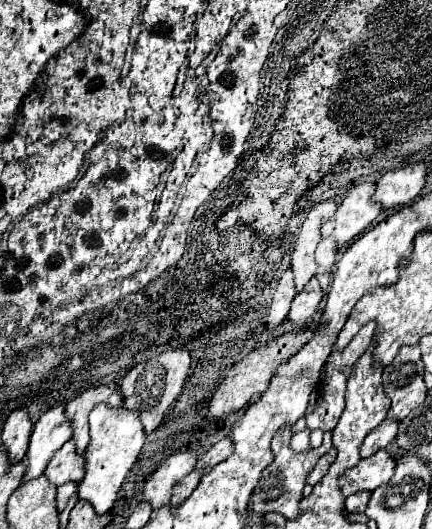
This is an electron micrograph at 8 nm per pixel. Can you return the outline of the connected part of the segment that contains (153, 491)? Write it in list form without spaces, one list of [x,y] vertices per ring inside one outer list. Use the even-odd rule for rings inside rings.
[[[178,451],[170,455],[148,479],[144,487],[144,501],[152,503],[154,509],[170,503],[174,483],[178,483],[186,473],[190,473],[194,465],[196,465],[194,451]]]

